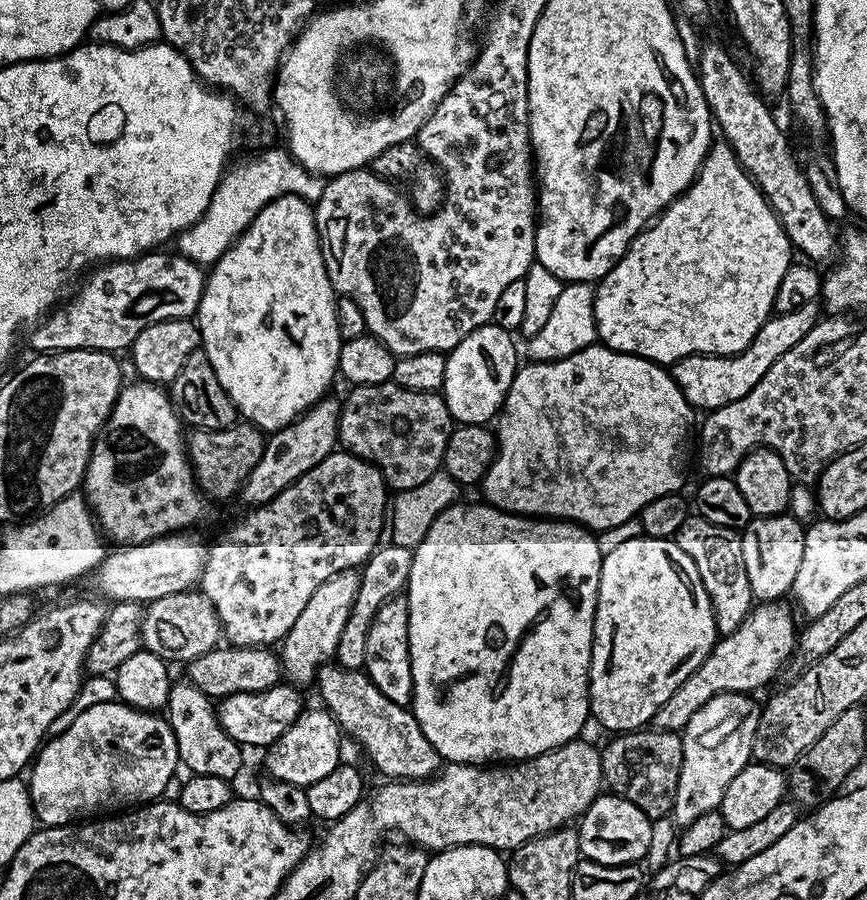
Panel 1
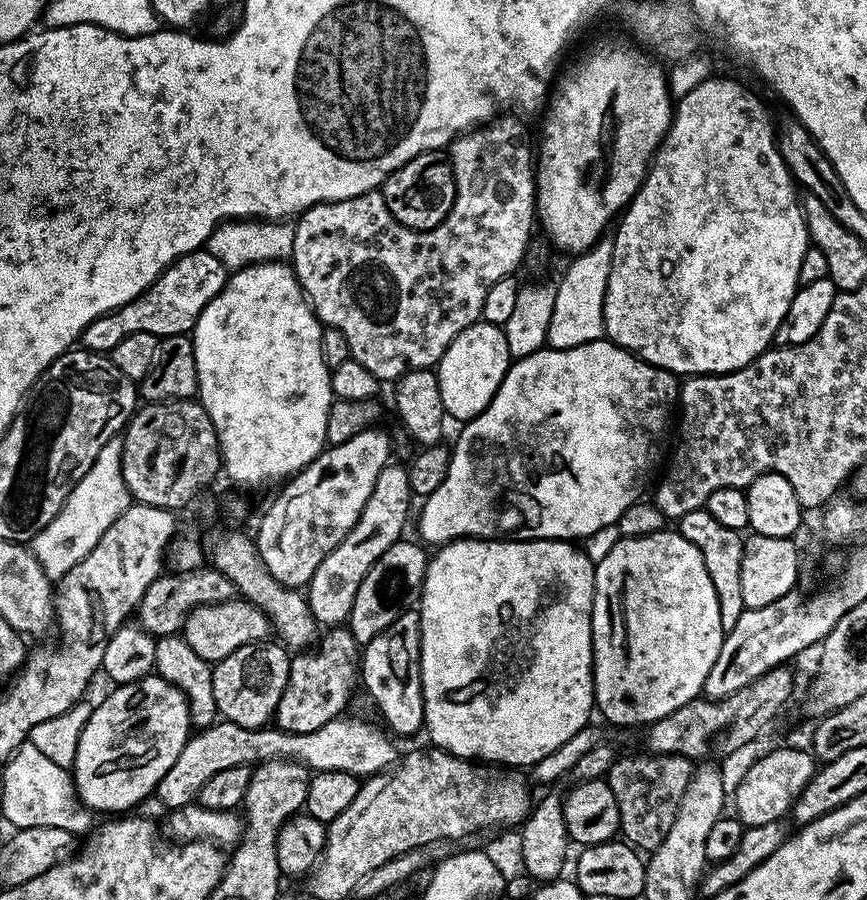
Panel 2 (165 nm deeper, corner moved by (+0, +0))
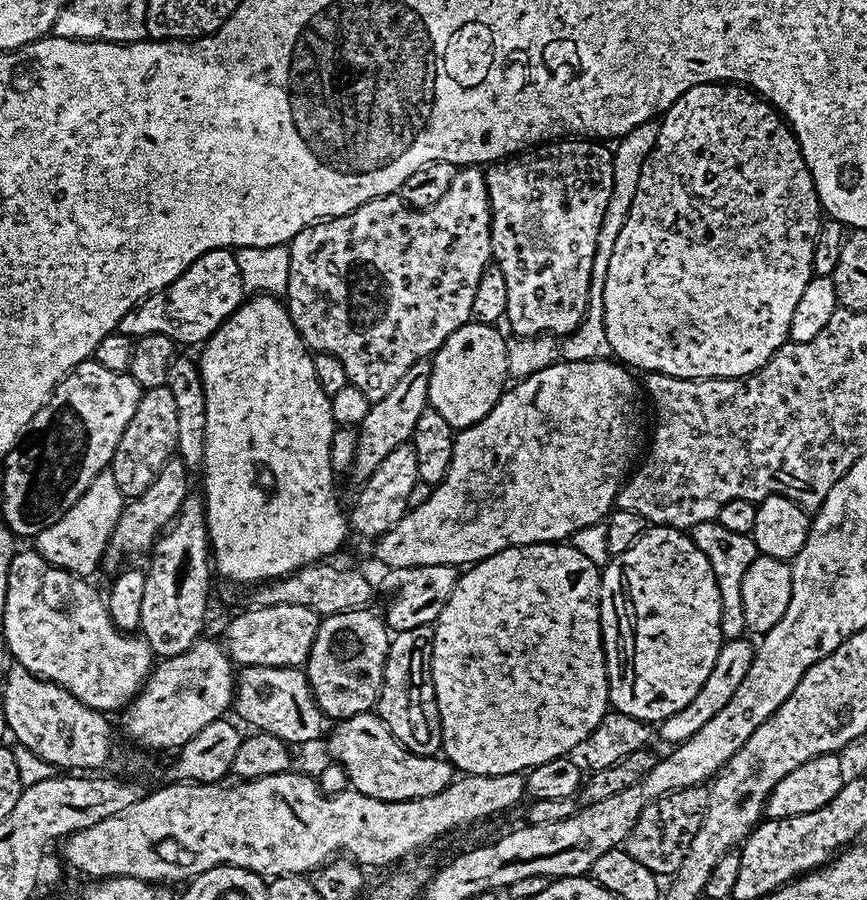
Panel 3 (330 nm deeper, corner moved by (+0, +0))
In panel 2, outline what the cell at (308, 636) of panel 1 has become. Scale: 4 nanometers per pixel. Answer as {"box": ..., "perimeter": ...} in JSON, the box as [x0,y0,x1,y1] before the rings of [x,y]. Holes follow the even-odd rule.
{"box":[306,462,414,626],"perimeter":[[[389,462],[382,470],[382,474],[378,474],[378,482],[374,484],[374,490],[362,510],[358,522],[350,530],[350,534],[329,556],[322,558],[318,570],[314,570],[312,581],[306,585],[308,605],[314,614],[317,625],[340,626],[347,621],[358,594],[358,586],[362,586],[362,578],[366,578],[370,566],[374,566],[374,562],[378,558],[382,558],[382,554],[386,554],[389,546],[405,535],[404,523],[408,520],[408,507],[412,503],[414,503],[414,497],[407,467],[403,463],[400,465],[396,462]]]}

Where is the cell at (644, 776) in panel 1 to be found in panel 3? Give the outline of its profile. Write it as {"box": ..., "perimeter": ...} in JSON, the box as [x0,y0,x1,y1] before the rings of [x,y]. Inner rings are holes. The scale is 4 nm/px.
{"box":[622,784,707,878],"perimeter":[[[694,784],[689,788],[679,788],[676,792],[667,792],[645,804],[622,844],[623,851],[628,852],[634,862],[642,862],[642,866],[646,866],[646,870],[650,870],[657,878],[671,878],[682,866],[707,809],[707,787]]]}

